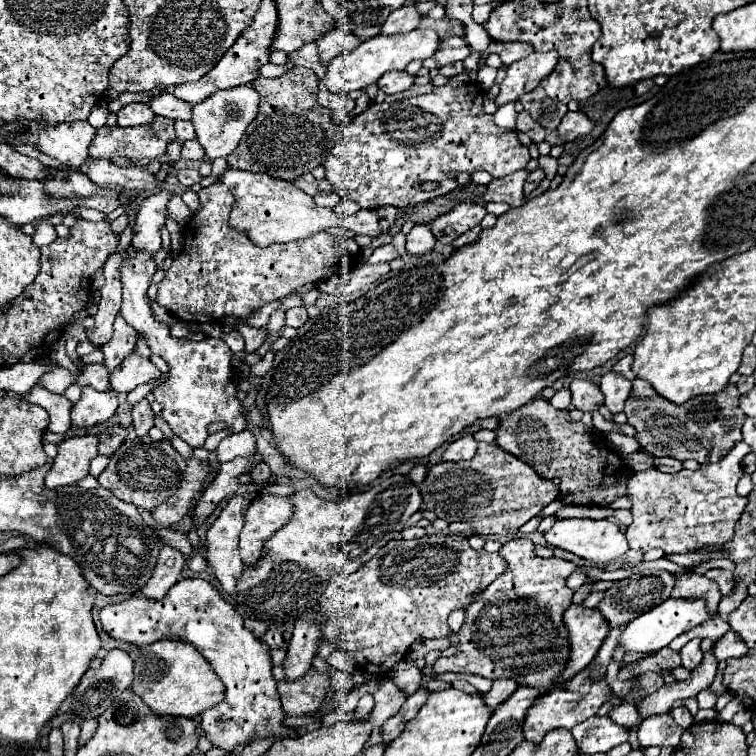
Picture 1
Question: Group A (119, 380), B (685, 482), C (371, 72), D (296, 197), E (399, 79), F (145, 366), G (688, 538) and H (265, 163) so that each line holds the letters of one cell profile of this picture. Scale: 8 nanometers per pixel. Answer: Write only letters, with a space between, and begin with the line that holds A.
A F
B G
C
D
E
H

